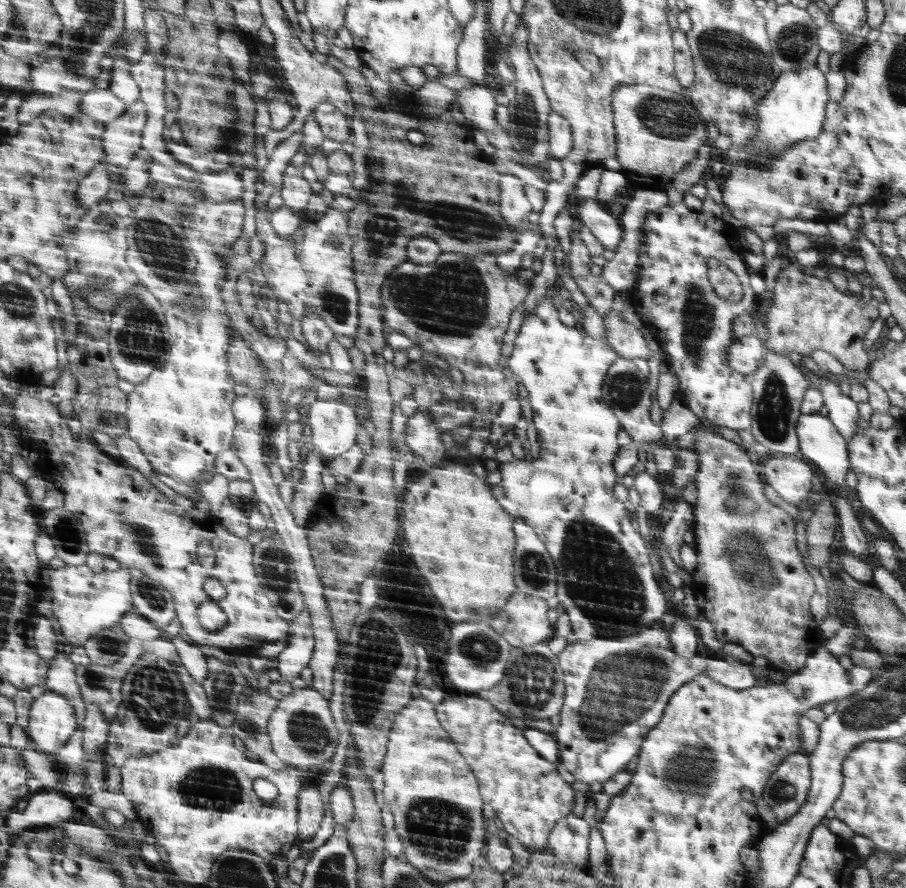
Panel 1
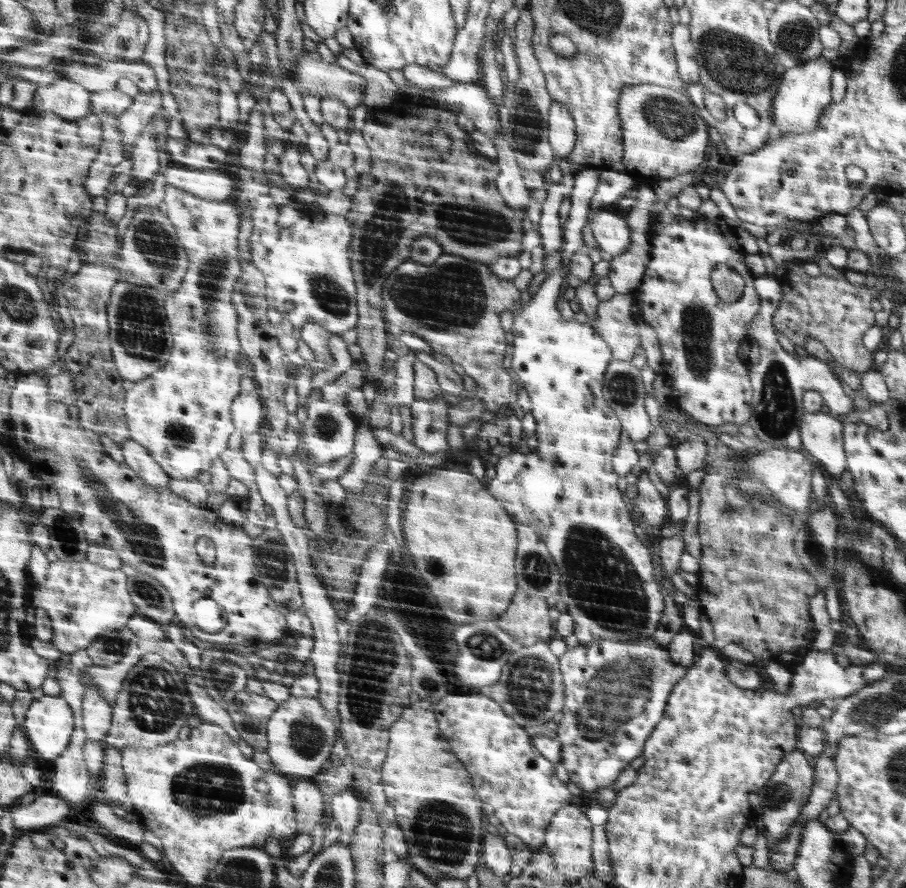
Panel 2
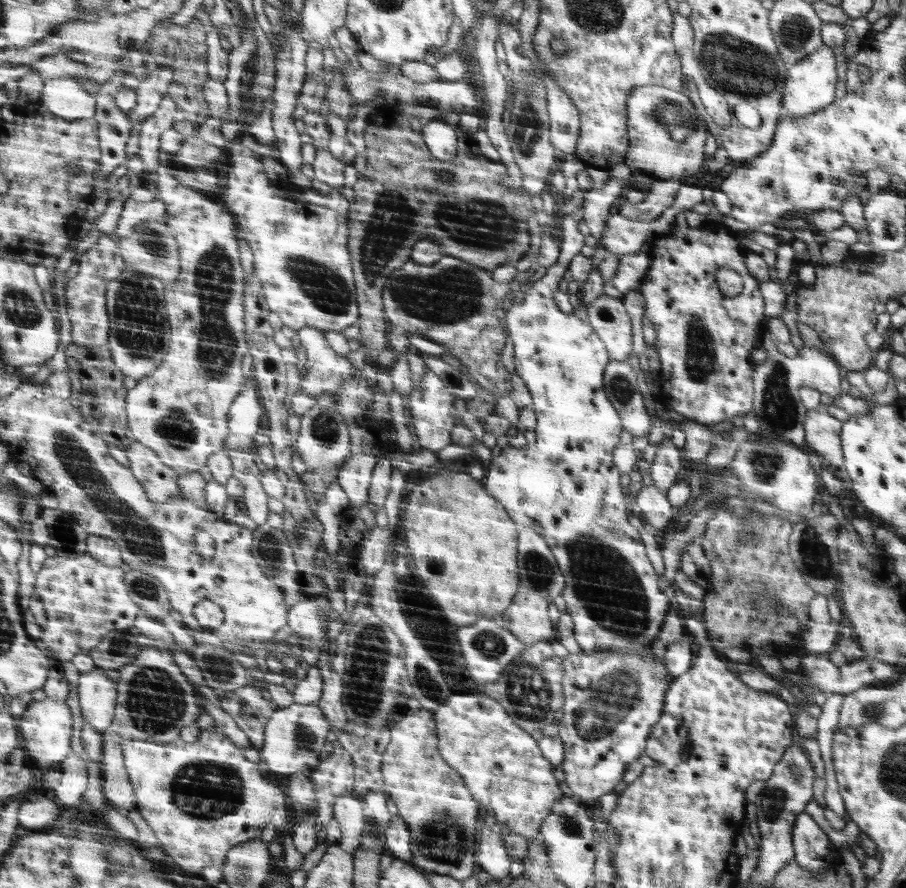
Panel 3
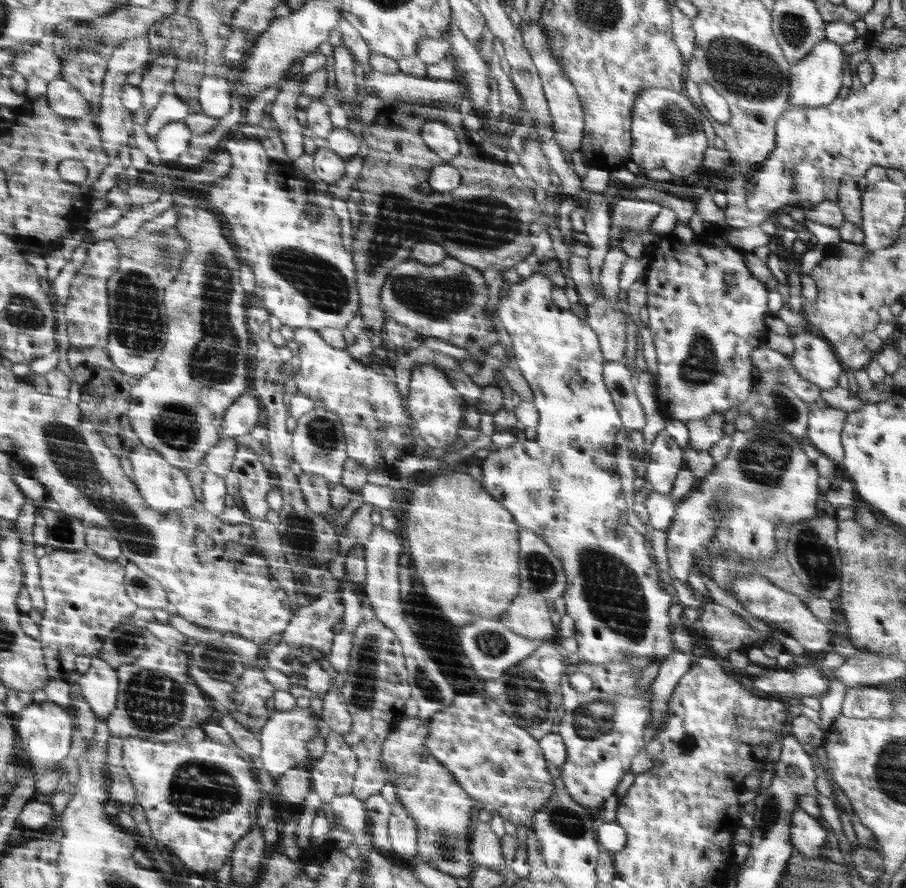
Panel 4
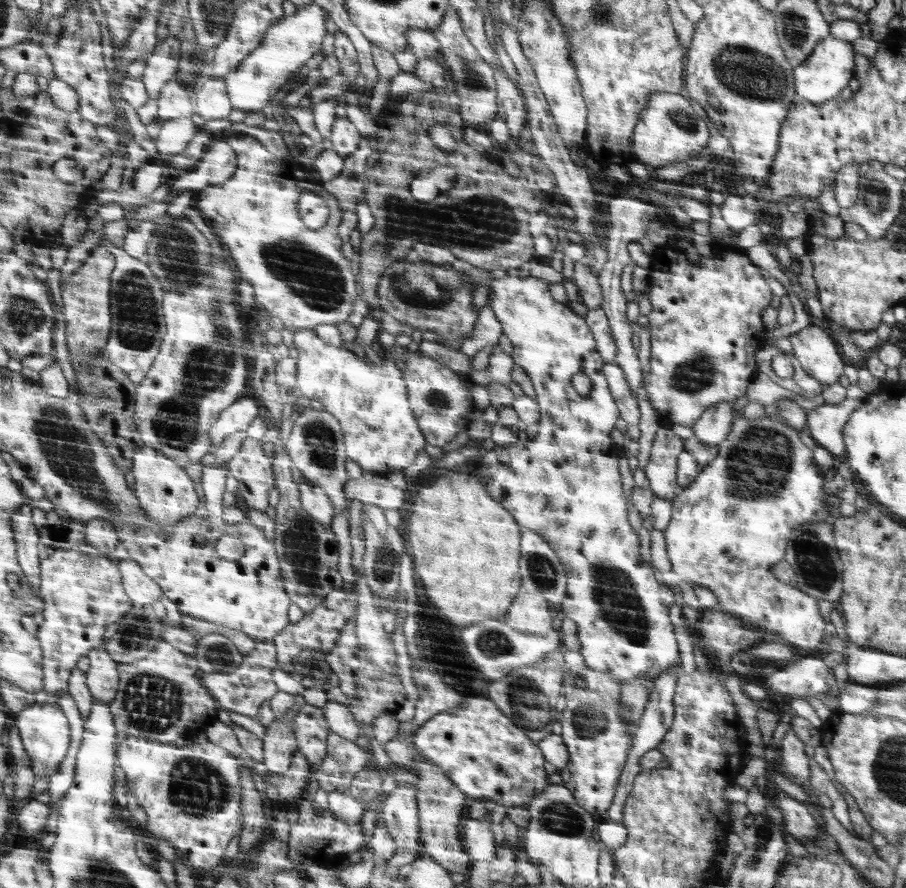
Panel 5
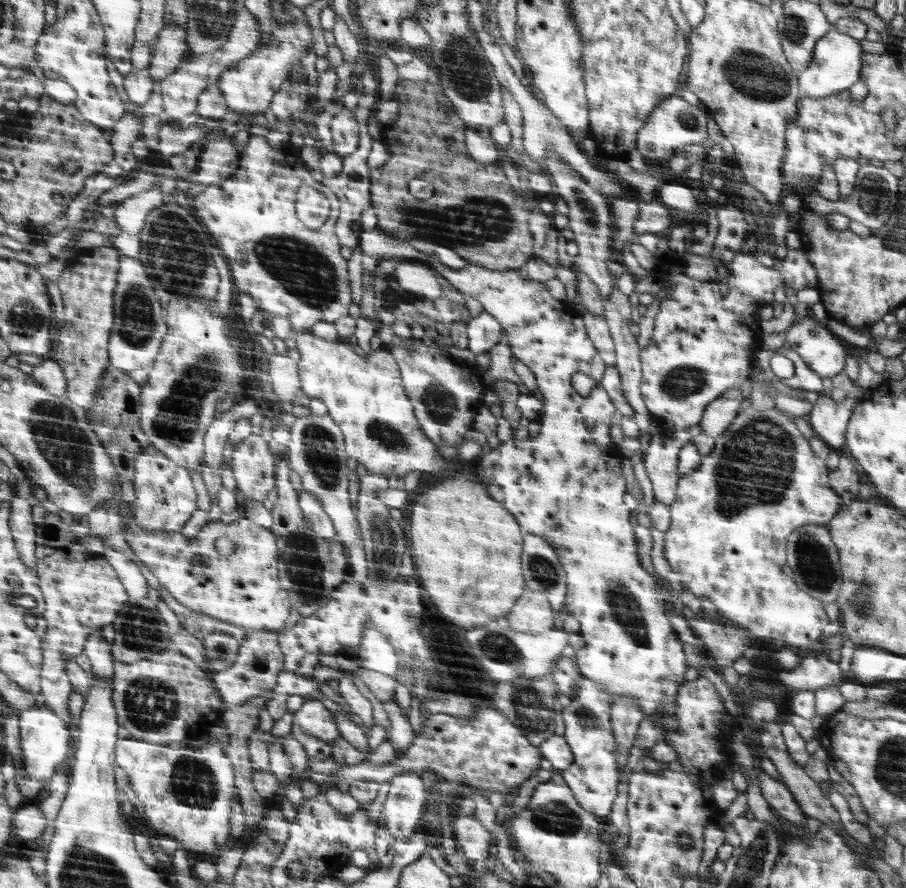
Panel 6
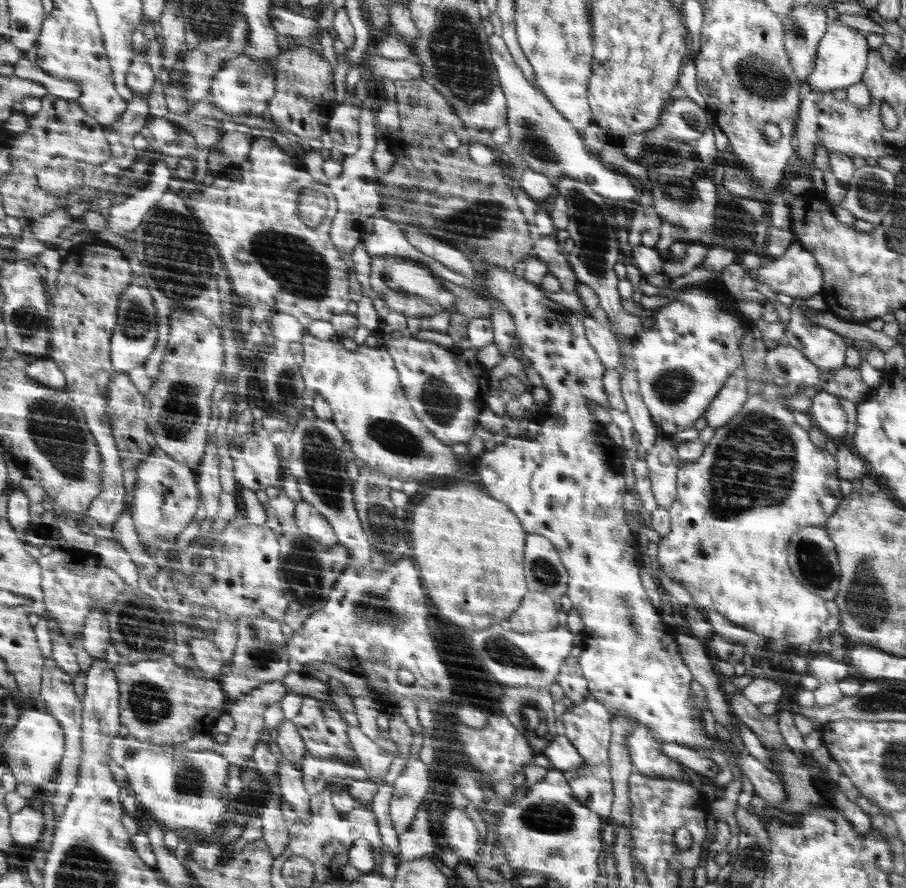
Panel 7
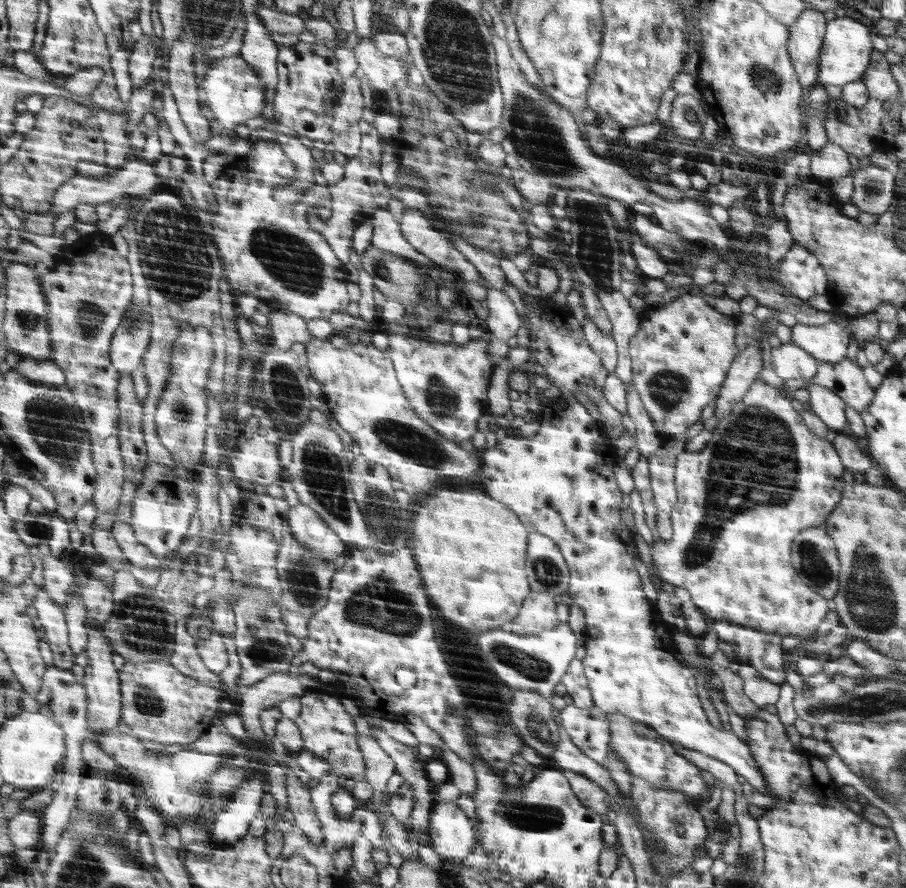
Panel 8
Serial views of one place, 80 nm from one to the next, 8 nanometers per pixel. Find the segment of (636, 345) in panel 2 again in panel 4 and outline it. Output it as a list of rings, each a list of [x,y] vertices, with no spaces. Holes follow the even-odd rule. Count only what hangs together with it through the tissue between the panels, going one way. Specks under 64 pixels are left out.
[[[602,296],[586,307],[585,319],[589,320],[589,324],[597,333],[606,360],[624,361],[627,335],[623,307],[615,307]]]

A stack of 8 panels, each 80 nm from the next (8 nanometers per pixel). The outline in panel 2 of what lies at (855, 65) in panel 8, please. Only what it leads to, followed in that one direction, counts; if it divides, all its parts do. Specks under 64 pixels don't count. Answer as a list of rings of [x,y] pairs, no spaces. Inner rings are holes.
[[[820,56],[800,66],[785,70],[784,78],[781,80],[777,94],[773,98],[773,128],[768,143],[778,133],[812,132],[817,128],[823,111],[832,103],[831,74],[834,68],[832,60],[828,61]]]

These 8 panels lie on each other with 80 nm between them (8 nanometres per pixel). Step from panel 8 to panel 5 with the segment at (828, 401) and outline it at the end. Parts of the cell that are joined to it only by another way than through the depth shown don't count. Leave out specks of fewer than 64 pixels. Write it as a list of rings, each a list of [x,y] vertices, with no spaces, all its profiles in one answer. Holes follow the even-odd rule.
[[[857,385],[847,389],[844,402],[838,404],[818,400],[807,409],[806,435],[814,444],[828,450],[837,461],[845,455],[844,431],[850,416],[869,395]]]

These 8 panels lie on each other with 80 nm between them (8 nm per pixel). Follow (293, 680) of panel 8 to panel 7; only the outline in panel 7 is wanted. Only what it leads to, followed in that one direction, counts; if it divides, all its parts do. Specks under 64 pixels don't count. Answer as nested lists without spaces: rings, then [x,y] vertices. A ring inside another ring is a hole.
[[[281,680],[263,684],[261,687],[254,688],[248,695],[242,696],[241,699],[232,701],[228,708],[227,714],[234,720],[234,729],[224,738],[223,743],[217,749],[219,753],[230,762],[230,764],[238,764],[241,771],[247,767],[251,767],[250,757],[253,755],[256,743],[260,741],[260,734],[264,730],[265,722],[263,712],[268,705],[280,702],[282,697],[288,693]]]

